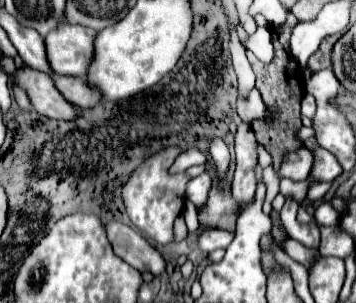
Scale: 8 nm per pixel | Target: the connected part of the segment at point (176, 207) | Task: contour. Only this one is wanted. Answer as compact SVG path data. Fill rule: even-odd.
M166 146L158 150L154 156L146 158L128 178L128 182L122 188L122 200L126 206L126 212L132 220L132 224L144 232L146 238L158 242L158 244L170 244L172 242L172 226L178 214L184 208L186 200L186 184L192 180L186 172L170 174L170 166L174 160L184 152L182 146Z

